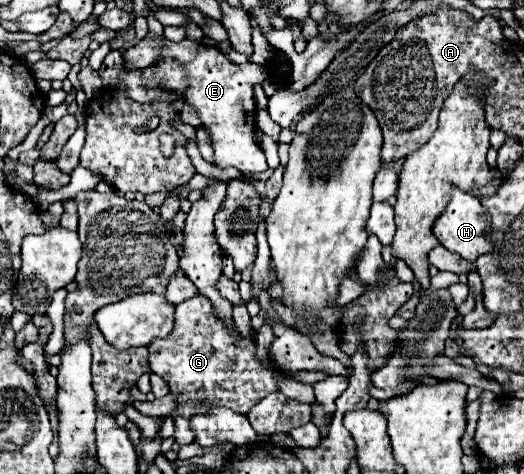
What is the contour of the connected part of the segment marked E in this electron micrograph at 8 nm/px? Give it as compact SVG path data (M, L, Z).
M165 40L161 58L155 66L143 70L147 86L163 86L177 92L185 102L197 108L203 128L211 134L215 164L219 168L235 166L243 174L265 172L267 160L263 150L255 142L255 100L253 86L263 84L267 78L267 68L255 62L245 62L241 66L229 62L229 58L217 48L203 46L199 42L183 40L179 44Z

